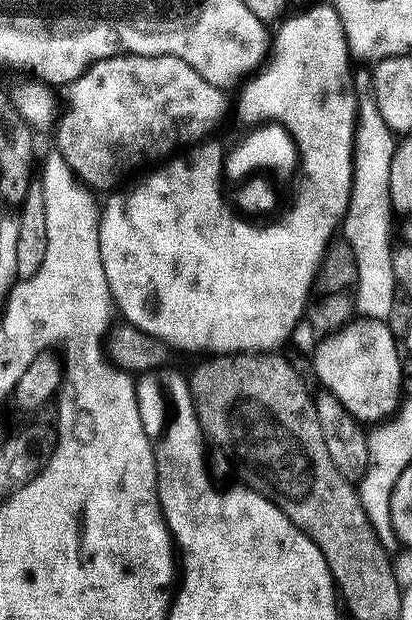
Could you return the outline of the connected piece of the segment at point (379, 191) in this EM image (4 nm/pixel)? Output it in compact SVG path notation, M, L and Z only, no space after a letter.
M370 97L362 100L358 109L358 123L352 151L352 181L344 225L348 241L364 243L366 245L364 255L370 255L366 259L382 259L382 263L392 260L392 245L389 244L388 235L390 217L392 218L389 179L396 146L396 139L395 137L393 139L392 135L392 129L379 113L375 100Z

